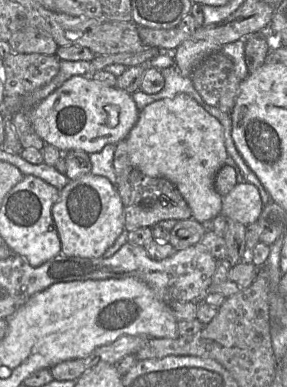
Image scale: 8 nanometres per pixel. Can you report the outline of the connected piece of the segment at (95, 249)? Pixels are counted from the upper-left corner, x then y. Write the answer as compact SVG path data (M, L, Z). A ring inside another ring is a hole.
M88 173L69 181L52 206L53 221L66 256L100 258L123 232L124 207L115 186L104 176Z

